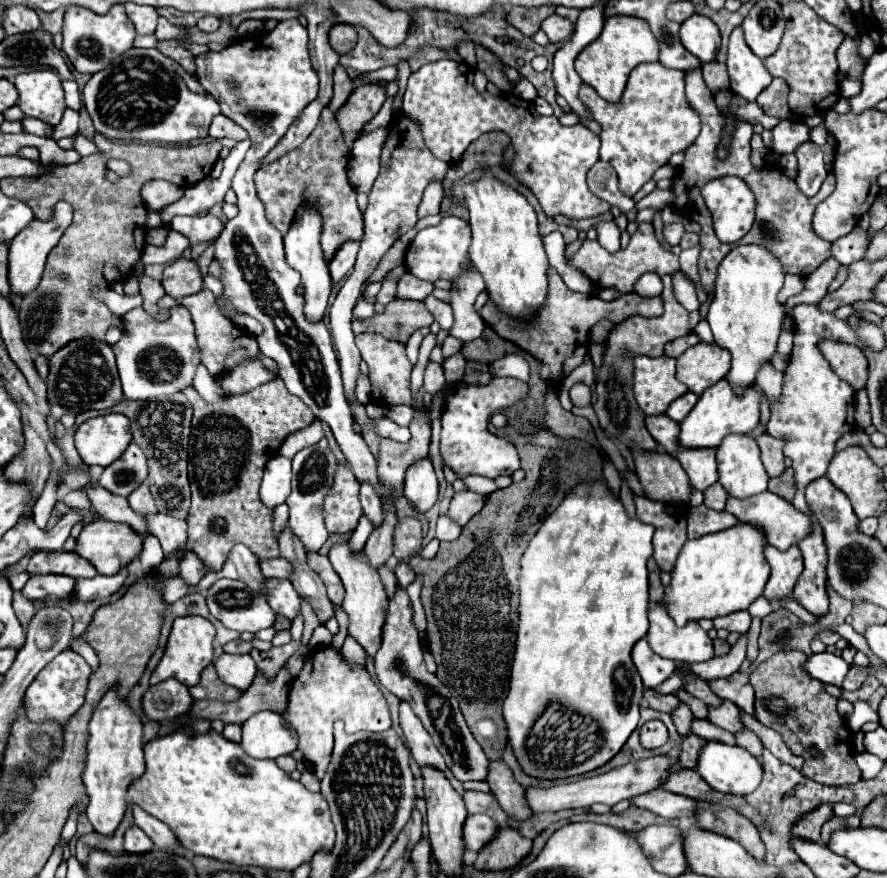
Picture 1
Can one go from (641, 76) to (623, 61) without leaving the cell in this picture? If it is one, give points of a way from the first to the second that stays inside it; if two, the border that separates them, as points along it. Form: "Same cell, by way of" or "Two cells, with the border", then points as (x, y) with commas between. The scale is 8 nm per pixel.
Two cells, with the border (583, 84), (591, 85), (600, 97), (616, 104), (620, 102), (624, 94), (632, 69), (642, 63), (659, 61)

